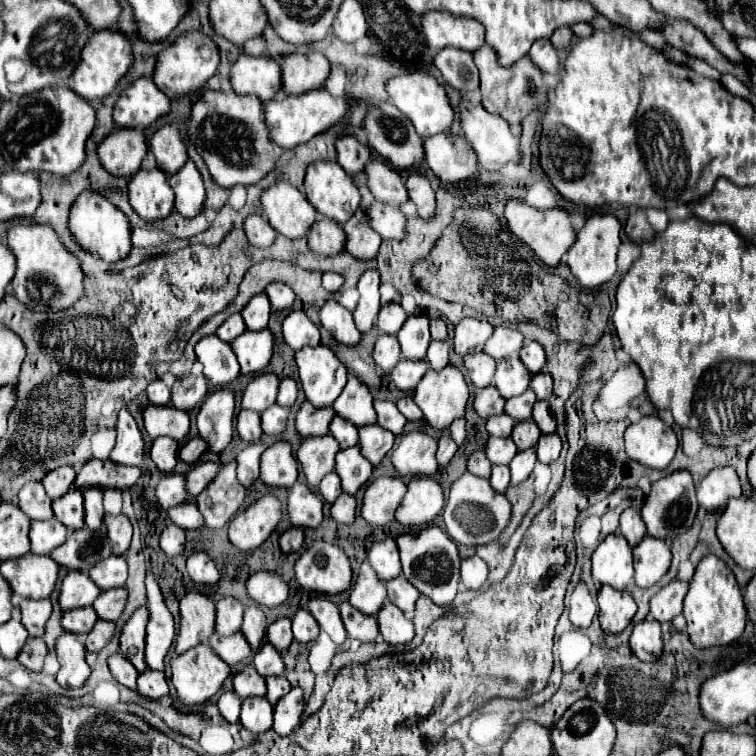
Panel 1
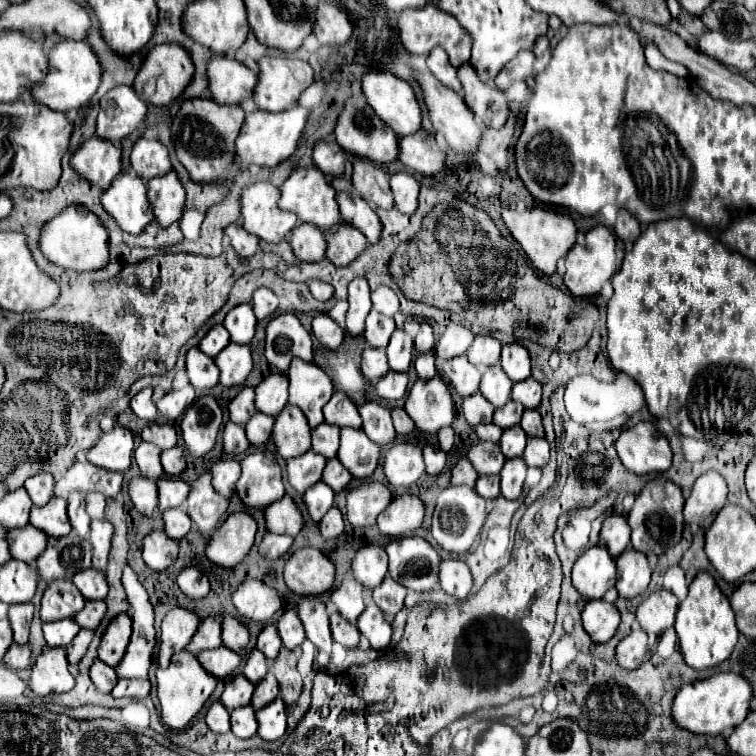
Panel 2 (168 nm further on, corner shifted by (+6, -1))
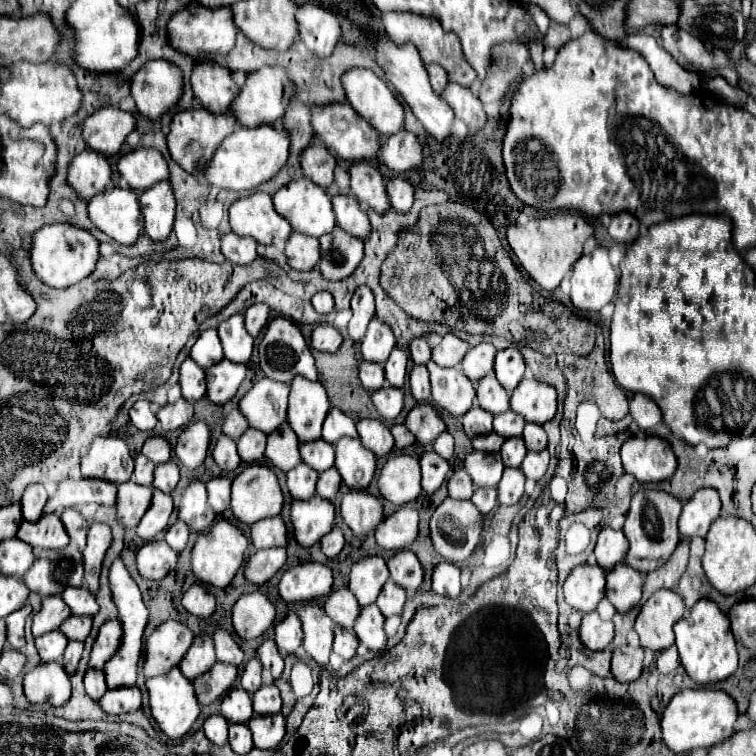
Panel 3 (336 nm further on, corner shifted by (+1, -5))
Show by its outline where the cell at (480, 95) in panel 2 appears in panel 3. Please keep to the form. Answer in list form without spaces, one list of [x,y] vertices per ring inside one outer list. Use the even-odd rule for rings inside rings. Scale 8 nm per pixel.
[[[449,83],[445,91],[441,93],[441,99],[453,107],[453,113],[457,119],[465,121],[469,129],[483,129],[487,123],[487,115],[483,111],[483,105],[477,95],[471,93],[467,87],[459,87],[457,83]]]

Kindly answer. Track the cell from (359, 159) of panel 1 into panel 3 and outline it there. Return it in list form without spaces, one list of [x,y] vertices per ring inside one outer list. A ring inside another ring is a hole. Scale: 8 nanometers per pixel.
[[[317,139],[309,143],[299,155],[299,165],[307,179],[317,183],[319,187],[327,189],[333,183],[333,169],[335,169],[335,157],[325,149],[325,145]]]

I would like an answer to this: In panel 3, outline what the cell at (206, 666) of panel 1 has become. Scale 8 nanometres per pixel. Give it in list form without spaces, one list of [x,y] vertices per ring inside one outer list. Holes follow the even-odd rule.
[[[173,667],[167,675],[159,675],[159,677],[153,677],[153,679],[145,681],[145,687],[149,691],[149,711],[151,711],[151,717],[155,719],[157,727],[169,739],[185,737],[187,731],[191,729],[191,725],[195,723],[195,719],[201,713],[201,705],[197,703],[197,697],[193,693],[193,683],[177,669],[179,667]]]

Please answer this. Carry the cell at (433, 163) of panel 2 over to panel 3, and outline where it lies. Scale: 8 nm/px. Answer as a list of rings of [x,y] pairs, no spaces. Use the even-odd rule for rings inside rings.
[[[399,131],[391,135],[387,141],[381,141],[381,147],[377,151],[377,161],[395,173],[403,173],[423,163],[421,147],[423,145],[413,133]]]

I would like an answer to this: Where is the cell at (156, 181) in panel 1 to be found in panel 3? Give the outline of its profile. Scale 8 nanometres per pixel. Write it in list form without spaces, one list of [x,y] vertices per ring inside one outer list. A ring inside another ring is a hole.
[[[115,187],[89,199],[87,213],[91,223],[121,245],[133,245],[143,231],[137,193],[127,187]]]

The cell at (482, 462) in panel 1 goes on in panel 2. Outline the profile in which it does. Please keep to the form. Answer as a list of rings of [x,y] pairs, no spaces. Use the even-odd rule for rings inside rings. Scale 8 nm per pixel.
[[[460,457],[460,461],[452,469],[452,485],[470,485],[470,487],[474,487],[476,479],[478,479],[478,473],[472,467],[470,459],[468,457]]]

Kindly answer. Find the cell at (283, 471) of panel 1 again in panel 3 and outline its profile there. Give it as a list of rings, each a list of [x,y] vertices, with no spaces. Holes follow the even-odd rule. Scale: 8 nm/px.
[[[265,465],[245,467],[231,483],[231,513],[245,525],[277,517],[283,493],[275,473]]]

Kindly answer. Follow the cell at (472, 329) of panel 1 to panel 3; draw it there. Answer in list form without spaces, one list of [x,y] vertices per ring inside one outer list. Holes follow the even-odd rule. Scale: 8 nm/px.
[[[447,333],[441,343],[433,349],[433,361],[439,365],[439,367],[455,367],[461,363],[461,359],[465,357],[465,353],[469,351],[469,345],[467,341],[459,339],[457,335],[453,333]]]

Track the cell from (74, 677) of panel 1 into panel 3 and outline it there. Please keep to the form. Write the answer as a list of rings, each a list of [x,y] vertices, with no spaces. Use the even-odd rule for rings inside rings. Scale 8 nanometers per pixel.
[[[41,663],[23,677],[23,693],[31,703],[63,705],[71,695],[69,675],[59,663]]]

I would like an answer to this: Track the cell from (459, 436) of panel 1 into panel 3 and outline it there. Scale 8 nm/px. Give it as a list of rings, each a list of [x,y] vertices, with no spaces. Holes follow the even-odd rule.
[[[445,431],[435,443],[433,443],[433,451],[439,453],[443,459],[451,459],[453,455],[453,435],[449,431]]]

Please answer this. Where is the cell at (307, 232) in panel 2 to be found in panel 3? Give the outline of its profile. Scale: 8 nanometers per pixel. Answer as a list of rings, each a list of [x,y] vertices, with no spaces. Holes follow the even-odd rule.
[[[297,231],[291,233],[285,245],[285,257],[291,269],[311,271],[319,261],[319,239]]]

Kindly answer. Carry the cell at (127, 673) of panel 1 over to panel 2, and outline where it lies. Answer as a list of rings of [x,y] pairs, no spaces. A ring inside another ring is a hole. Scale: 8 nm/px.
[[[96,659],[94,665],[90,667],[90,677],[92,677],[94,685],[96,685],[102,693],[110,693],[112,687],[118,683],[116,671],[114,671],[112,667],[108,667],[106,663],[100,663],[100,659]]]

